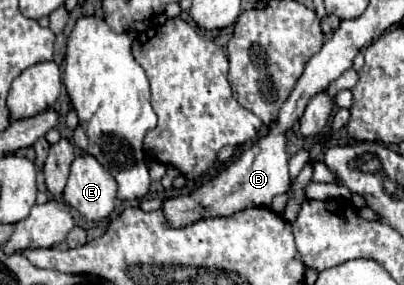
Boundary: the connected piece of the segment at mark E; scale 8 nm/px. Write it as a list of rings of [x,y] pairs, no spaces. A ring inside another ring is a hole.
[[[79,155],[71,165],[63,199],[87,221],[103,221],[115,211],[117,181],[93,155]]]

